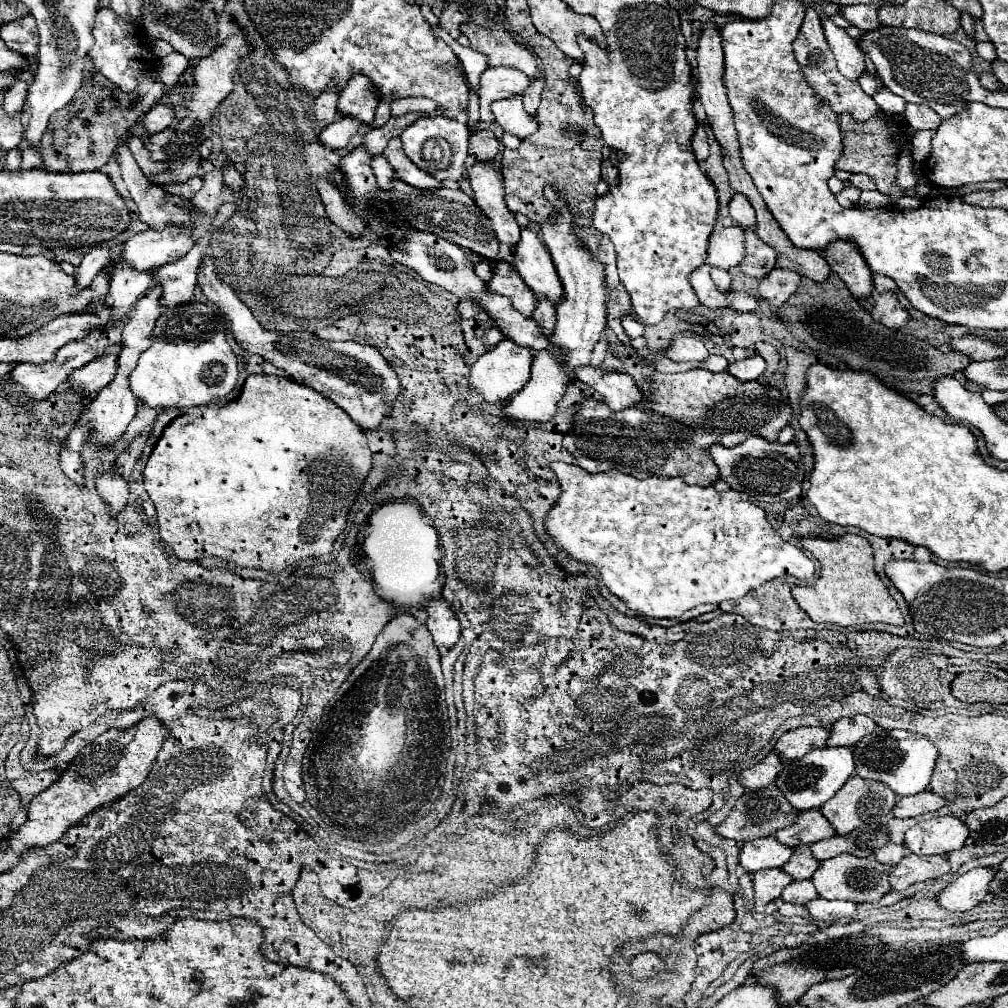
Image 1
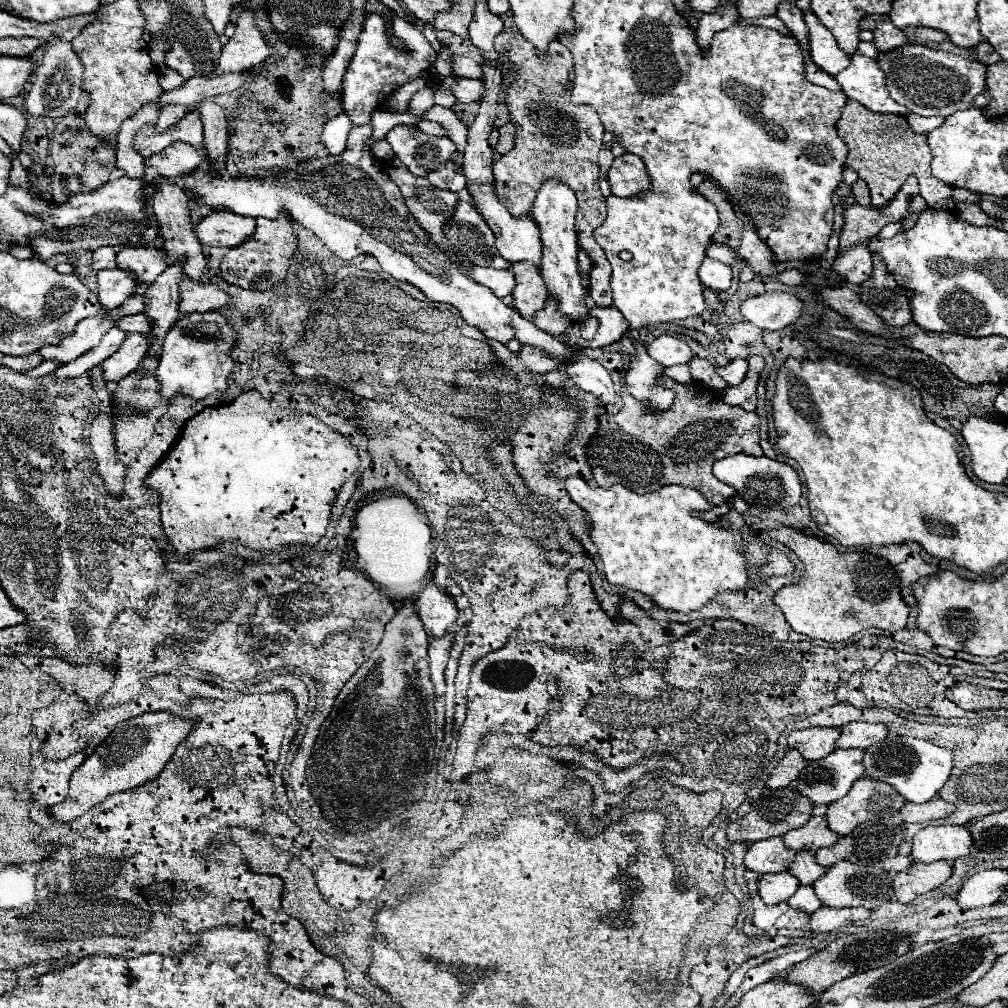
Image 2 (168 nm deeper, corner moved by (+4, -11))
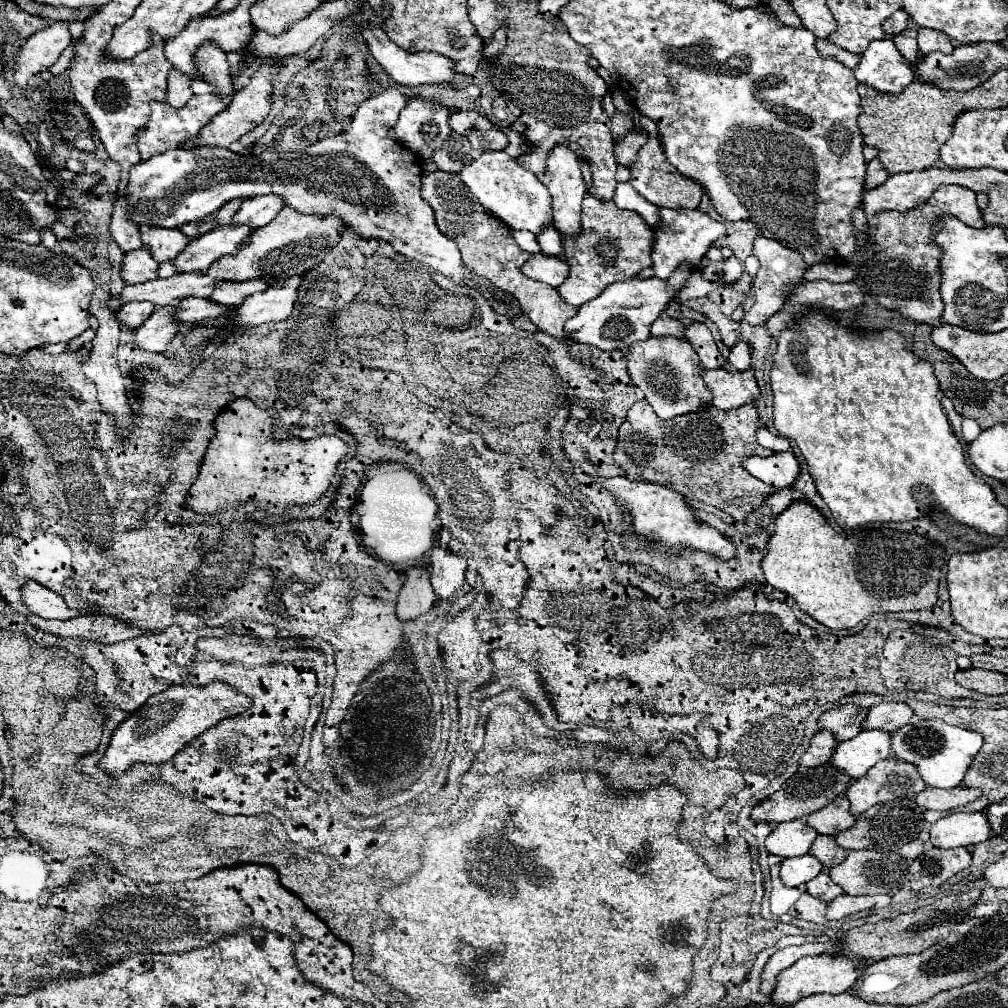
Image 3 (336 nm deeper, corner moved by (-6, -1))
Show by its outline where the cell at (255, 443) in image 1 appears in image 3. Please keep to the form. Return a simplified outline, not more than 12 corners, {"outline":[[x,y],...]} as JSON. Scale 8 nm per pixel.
{"outline":[[233,400],[215,420],[187,506],[267,514],[327,494],[349,446],[273,440],[271,418]]}

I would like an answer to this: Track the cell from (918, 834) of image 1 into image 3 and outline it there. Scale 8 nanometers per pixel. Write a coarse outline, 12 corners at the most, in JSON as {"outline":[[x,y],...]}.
{"outline":[[953,812],[931,826],[937,848],[991,838],[985,812]]}

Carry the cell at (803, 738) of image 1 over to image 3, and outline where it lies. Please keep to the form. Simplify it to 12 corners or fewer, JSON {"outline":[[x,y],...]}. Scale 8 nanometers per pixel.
{"outline":[[837,706],[819,718],[819,728],[839,742],[855,738],[867,710]]}

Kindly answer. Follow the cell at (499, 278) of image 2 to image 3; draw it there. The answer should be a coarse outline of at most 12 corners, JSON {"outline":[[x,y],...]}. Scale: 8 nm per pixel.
{"outline":[[535,254],[523,266],[529,278],[557,288],[567,278],[561,258]]}

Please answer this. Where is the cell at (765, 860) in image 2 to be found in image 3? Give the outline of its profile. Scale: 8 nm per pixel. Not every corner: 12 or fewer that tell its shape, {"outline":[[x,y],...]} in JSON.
{"outline":[[803,820],[773,828],[765,840],[771,854],[803,856],[811,850],[817,830]]}

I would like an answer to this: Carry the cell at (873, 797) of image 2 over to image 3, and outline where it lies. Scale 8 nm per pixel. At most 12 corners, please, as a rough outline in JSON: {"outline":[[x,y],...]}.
{"outline":[[887,758],[845,796],[855,816],[927,784],[911,762]]}

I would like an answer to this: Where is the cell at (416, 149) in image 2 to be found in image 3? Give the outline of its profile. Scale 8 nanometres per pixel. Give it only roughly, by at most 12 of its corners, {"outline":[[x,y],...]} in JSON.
{"outline":[[411,96],[397,140],[431,158],[451,134],[443,104]]}

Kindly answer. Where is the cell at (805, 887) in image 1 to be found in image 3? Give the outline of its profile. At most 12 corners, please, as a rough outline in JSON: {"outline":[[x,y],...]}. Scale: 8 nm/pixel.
{"outline":[[827,872],[807,882],[807,892],[831,902],[843,894]]}

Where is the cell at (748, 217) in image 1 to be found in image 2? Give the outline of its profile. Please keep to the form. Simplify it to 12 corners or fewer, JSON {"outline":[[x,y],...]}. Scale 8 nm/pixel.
{"outline":[[755,228],[741,232],[737,252],[757,276],[773,276],[785,264],[759,240]]}

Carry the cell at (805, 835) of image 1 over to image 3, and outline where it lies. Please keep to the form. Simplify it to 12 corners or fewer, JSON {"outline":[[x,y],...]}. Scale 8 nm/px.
{"outline":[[841,794],[807,816],[819,834],[837,836],[855,824]]}

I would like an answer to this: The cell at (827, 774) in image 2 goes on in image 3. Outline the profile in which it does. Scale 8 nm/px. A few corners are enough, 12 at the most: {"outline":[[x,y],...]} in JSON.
{"outline":[[891,732],[839,742],[831,762],[851,778],[891,756]]}

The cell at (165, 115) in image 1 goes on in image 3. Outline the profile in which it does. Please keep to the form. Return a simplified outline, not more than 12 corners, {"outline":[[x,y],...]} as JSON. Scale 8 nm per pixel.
{"outline":[[171,68],[167,102],[181,108],[193,96],[191,78]]}

